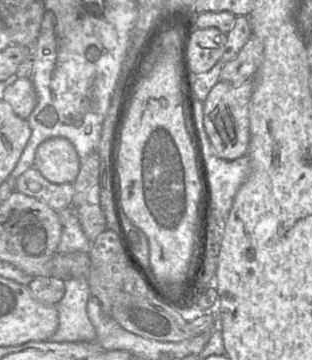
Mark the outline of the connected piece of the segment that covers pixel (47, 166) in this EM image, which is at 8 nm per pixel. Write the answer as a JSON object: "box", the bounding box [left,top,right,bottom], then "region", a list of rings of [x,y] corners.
{"box":[33,137,81,184],"region":[[[54,137],[41,143],[35,152],[33,167],[54,184],[73,184],[81,161],[74,145],[66,138]]]}

